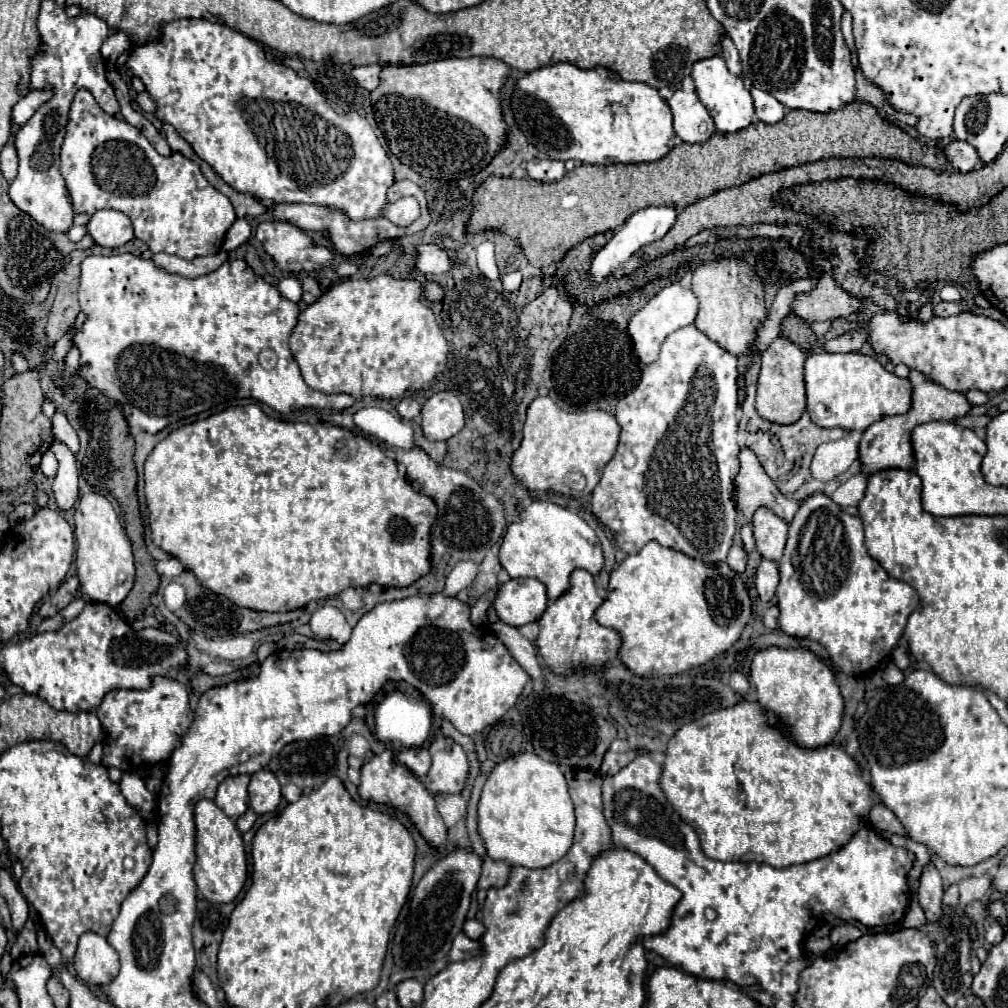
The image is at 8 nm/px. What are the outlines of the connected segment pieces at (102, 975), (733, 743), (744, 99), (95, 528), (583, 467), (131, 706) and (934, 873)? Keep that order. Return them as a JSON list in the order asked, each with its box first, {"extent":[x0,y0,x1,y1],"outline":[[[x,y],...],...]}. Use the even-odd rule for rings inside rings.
[{"extent":[73,932,119,986],"outline":[[[85,932],[79,938],[73,968],[77,978],[89,986],[109,984],[119,972],[119,956],[107,938],[95,932]]]},{"extent":[661,702,875,868],"outline":[[[739,702],[733,708],[723,708],[717,710],[713,714],[707,714],[687,726],[683,726],[667,744],[667,756],[665,756],[665,764],[663,764],[663,774],[661,774],[661,788],[667,796],[667,800],[671,802],[671,806],[675,808],[675,812],[689,824],[693,826],[693,830],[699,834],[701,840],[701,848],[703,852],[707,852],[709,858],[715,860],[723,860],[723,862],[763,862],[775,868],[789,868],[793,864],[805,864],[811,860],[819,860],[821,856],[829,856],[829,852],[837,852],[841,850],[853,836],[853,832],[857,832],[857,828],[863,828],[869,812],[873,808],[875,802],[875,792],[871,788],[871,784],[867,784],[861,776],[861,768],[859,764],[845,752],[843,746],[835,746],[835,744],[825,744],[819,748],[803,748],[799,746],[793,738],[787,736],[783,724],[779,722],[779,718],[773,712],[767,712],[765,708],[761,708],[757,702]]]},{"extent":[693,56,755,132],"outline":[[[713,56],[713,58],[705,58],[699,60],[697,64],[693,64],[693,82],[695,82],[695,92],[699,96],[699,100],[705,104],[705,108],[709,110],[711,118],[715,120],[717,130],[721,132],[737,132],[743,130],[751,124],[755,108],[753,108],[753,98],[749,94],[749,90],[743,84],[741,76],[733,76],[727,66],[725,60],[721,56]]]},{"extent":[75,492,135,606],"outline":[[[87,492],[75,506],[75,540],[77,540],[77,576],[81,582],[79,594],[91,602],[117,606],[133,588],[135,566],[129,538],[119,522],[113,504],[97,494]]]},{"extent":[511,396,621,496],"outline":[[[549,396],[535,398],[527,408],[523,442],[511,470],[527,490],[553,490],[565,496],[587,496],[601,478],[601,468],[613,458],[621,426],[605,410],[565,412]]]},{"extent":[95,676,193,772],"outline":[[[155,676],[149,690],[109,692],[95,714],[105,726],[105,756],[101,764],[107,768],[115,766],[123,772],[131,772],[143,762],[167,760],[193,722],[185,686],[175,678],[163,676]]]},{"extent":[919,864,943,922],"outline":[[[925,864],[919,878],[919,904],[925,910],[925,916],[929,922],[937,922],[943,914],[941,898],[943,898],[943,886],[941,886],[941,874],[935,868],[935,864]]]}]

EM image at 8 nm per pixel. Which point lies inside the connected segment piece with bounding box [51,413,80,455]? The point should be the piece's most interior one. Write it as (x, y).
(61, 428)

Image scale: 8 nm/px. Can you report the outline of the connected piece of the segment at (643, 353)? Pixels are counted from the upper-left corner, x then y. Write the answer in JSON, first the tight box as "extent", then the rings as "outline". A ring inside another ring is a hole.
{"extent":[629,282,699,364],"outline":[[[673,282],[669,286],[665,286],[659,294],[655,294],[637,314],[633,314],[633,318],[629,320],[629,336],[633,340],[633,348],[639,356],[639,360],[643,364],[651,364],[657,360],[659,354],[659,346],[663,342],[663,338],[667,338],[669,334],[673,334],[675,330],[681,330],[689,324],[695,322],[699,310],[699,300],[693,294],[691,288],[683,286],[681,282]]]}

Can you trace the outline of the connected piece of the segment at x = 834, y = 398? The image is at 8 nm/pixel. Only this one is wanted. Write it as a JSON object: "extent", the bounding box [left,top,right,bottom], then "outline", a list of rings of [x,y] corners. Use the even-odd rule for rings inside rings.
{"extent":[805,354,911,432],"outline":[[[809,354],[805,360],[807,414],[821,428],[845,428],[865,432],[883,416],[905,414],[911,408],[911,384],[889,374],[873,356],[849,354]]]}

